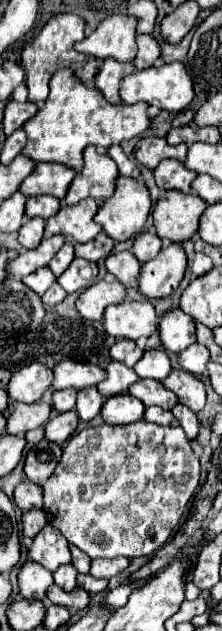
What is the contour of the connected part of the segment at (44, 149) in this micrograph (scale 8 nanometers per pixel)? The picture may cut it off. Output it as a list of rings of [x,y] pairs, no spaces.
[[[58,70],[50,80],[50,94],[44,106],[30,118],[22,128],[28,136],[28,142],[22,150],[24,156],[34,162],[58,162],[76,172],[82,166],[82,152],[88,144],[96,148],[110,148],[112,144],[120,144],[142,134],[150,126],[148,104],[108,104],[100,98],[100,92],[92,86],[84,86],[74,78],[70,70]]]

